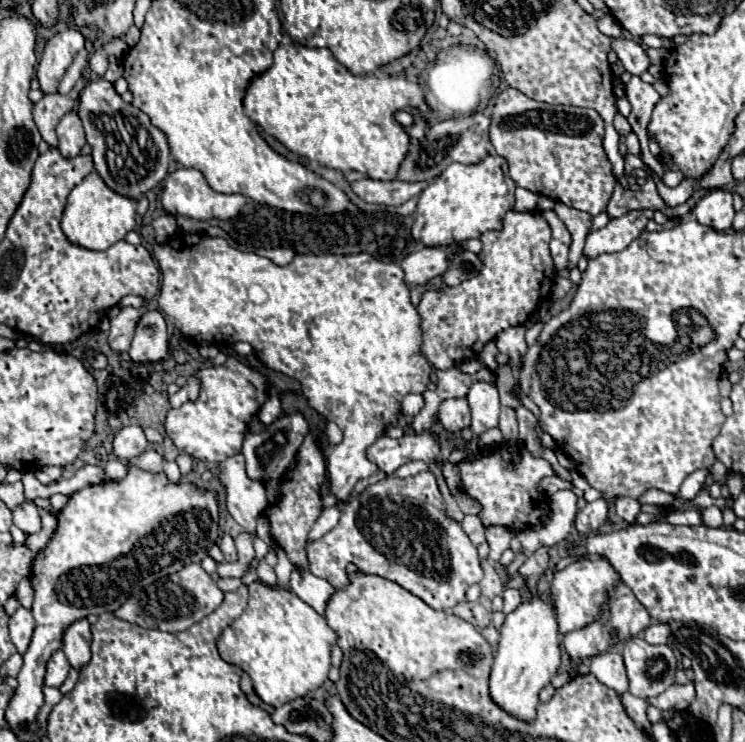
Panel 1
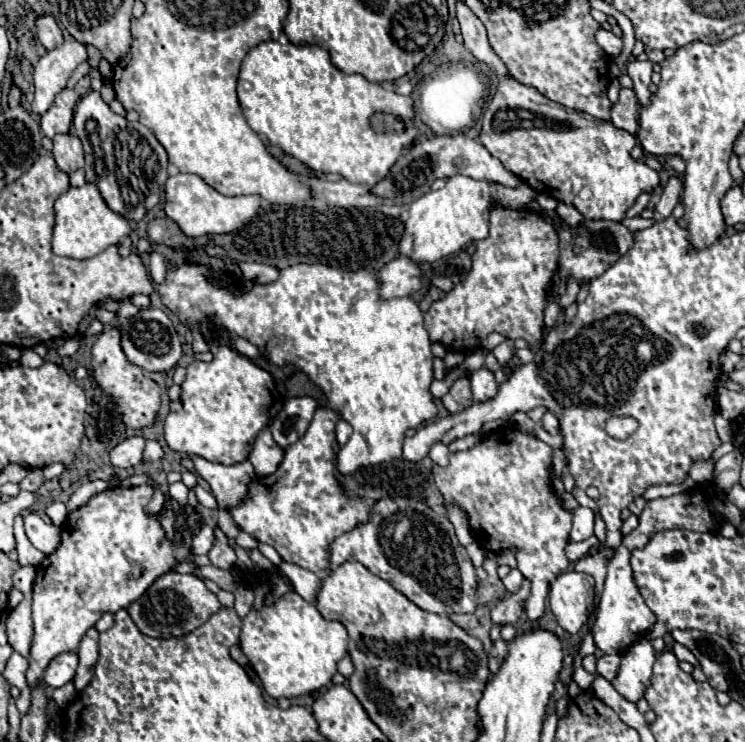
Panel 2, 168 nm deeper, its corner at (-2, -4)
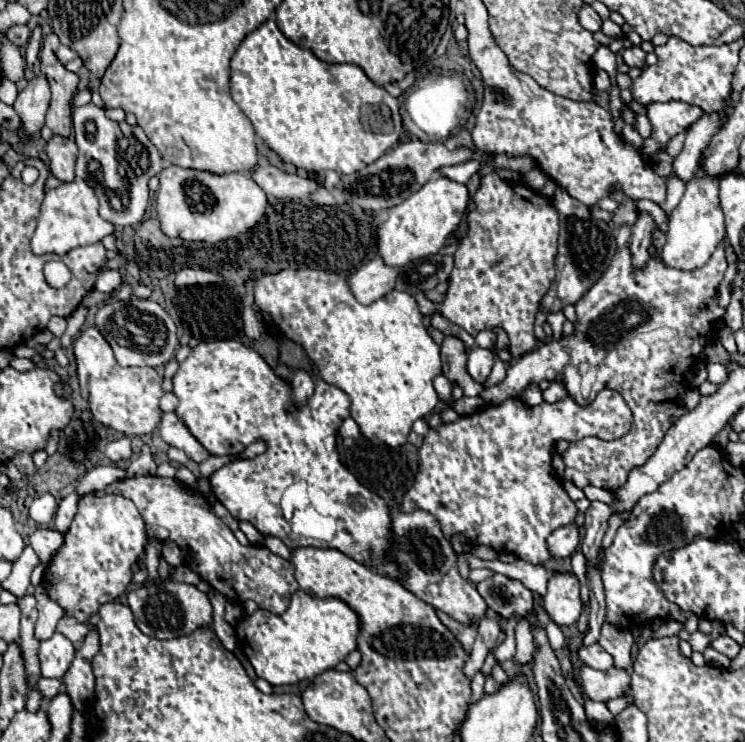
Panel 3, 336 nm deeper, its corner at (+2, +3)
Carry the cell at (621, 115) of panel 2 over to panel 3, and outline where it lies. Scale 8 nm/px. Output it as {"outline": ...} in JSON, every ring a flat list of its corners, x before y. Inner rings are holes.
{"outline":[[600,45,600,47,596,49,594,57,592,57,592,63,594,63,594,67,604,69,604,71,610,75,612,83,616,83,616,55,614,55,608,47,602,47,602,45]]}

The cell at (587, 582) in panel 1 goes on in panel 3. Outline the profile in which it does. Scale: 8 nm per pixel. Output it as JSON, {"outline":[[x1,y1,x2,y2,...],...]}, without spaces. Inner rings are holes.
{"outline":[[556,573,548,579,544,609,558,625,574,625,582,613,580,581,576,575]]}

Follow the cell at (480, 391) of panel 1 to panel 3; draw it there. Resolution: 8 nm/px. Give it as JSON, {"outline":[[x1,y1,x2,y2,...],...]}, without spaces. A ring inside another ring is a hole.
{"outline":[[474,347,468,355,468,373,472,375,474,381,482,383,494,365,494,353,490,349,482,349,482,347]]}

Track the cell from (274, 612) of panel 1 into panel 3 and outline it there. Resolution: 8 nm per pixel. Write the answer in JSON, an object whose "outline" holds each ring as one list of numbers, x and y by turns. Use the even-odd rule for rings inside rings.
{"outline":[[296,591,290,607,282,615,258,609,254,615,244,617,234,631,258,677,270,685,294,685,304,679,314,679,326,669,334,669,356,649,360,617,342,599,318,599]]}

